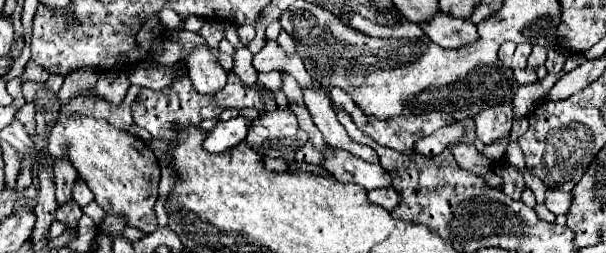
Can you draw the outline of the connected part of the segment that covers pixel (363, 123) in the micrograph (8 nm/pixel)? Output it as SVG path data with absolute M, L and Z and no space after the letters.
M329 88L329 92L331 92L331 100L333 100L339 108L343 108L343 110L347 110L347 112L351 114L353 122L357 124L357 128L359 128L361 132L365 132L367 136L371 136L377 144L387 146L387 148L393 148L393 150L401 150L401 152L411 152L411 150L413 150L413 144L415 144L417 140L421 140L421 138L433 134L433 132L439 130L445 122L447 122L447 124L453 122L453 118L447 118L447 120L445 120L445 116L437 116L437 114L427 114L427 116L399 116L399 118L391 118L391 120L377 120L377 118L365 116L365 114L361 112L361 108L359 108L359 106L349 98L349 94L345 94L343 90L339 90L339 88Z

